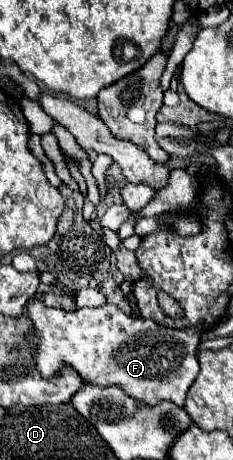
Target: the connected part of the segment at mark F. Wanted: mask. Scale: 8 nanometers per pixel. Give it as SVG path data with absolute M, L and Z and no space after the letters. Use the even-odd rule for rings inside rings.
M32 299L26 305L26 315L34 327L36 349L32 351L32 357L42 377L52 379L60 375L64 367L70 367L86 385L116 385L140 405L172 401L174 405L184 407L186 391L198 375L196 349L202 329L156 325L156 321L144 317L126 315L118 305L110 303L64 311L46 307L40 299Z

